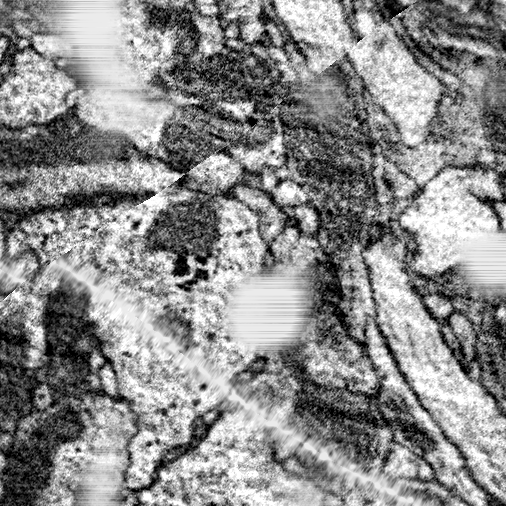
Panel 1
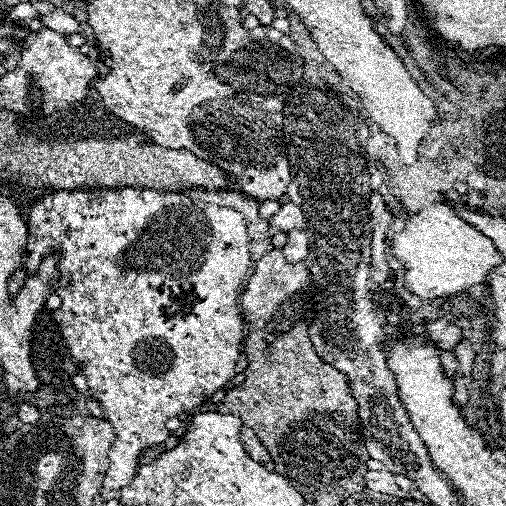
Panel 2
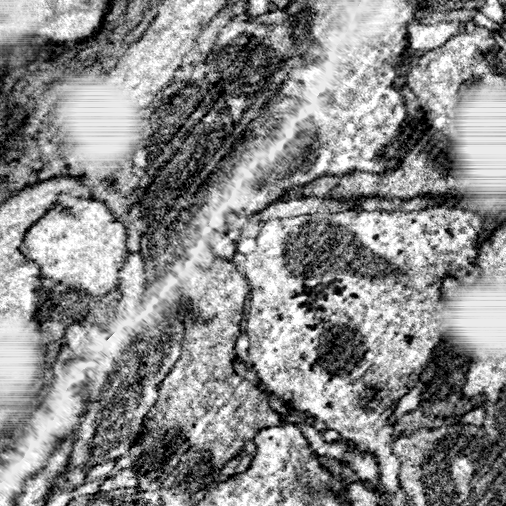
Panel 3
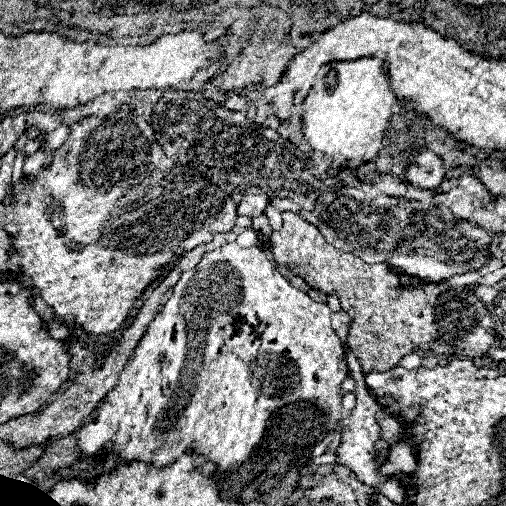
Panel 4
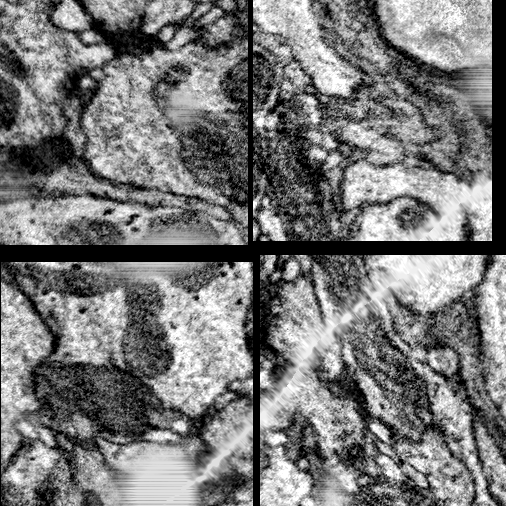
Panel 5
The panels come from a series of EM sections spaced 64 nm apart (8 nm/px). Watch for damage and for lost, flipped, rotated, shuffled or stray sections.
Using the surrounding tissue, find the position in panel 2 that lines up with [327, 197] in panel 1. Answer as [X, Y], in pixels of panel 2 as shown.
[326, 220]

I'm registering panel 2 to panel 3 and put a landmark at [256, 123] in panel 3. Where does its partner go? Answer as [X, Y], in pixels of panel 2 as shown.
[261, 125]

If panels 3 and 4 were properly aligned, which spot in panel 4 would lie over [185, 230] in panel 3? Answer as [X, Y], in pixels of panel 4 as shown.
[274, 177]

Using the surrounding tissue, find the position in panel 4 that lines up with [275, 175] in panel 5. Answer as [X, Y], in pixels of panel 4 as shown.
[226, 173]

